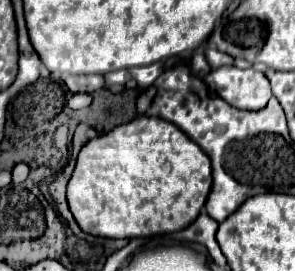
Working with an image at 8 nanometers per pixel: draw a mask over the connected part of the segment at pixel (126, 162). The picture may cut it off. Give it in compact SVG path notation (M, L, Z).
M134 118L82 146L68 182L68 206L88 234L148 238L188 228L198 218L210 188L210 158L192 138L172 122Z

